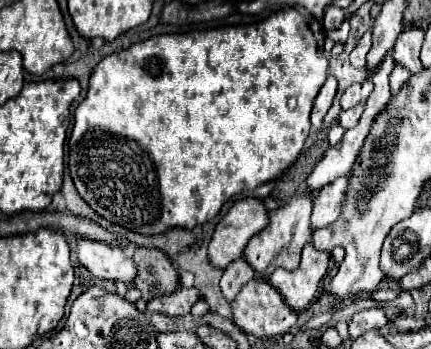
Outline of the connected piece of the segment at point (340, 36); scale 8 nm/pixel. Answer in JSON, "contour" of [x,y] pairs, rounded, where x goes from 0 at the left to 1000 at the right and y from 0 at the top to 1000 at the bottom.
{"contour":[[[803,54],[782,86],[756,92],[756,100],[775,120],[800,123],[812,89],[810,57]]]}

